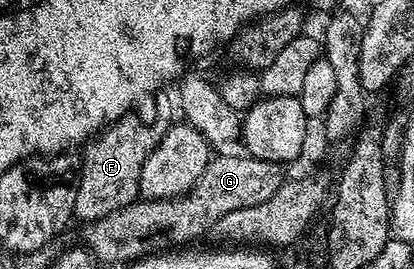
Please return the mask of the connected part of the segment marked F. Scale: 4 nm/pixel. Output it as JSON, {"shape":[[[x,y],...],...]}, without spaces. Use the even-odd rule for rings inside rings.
{"shape":[[[156,108],[151,121],[143,129],[133,129],[116,141],[89,147],[82,154],[82,172],[78,174],[75,187],[75,217],[81,219],[80,222],[96,221],[105,215],[113,215],[113,211],[121,211],[123,207],[140,200],[139,184],[145,161],[153,150],[162,147],[173,137],[171,113],[163,108]]]}

